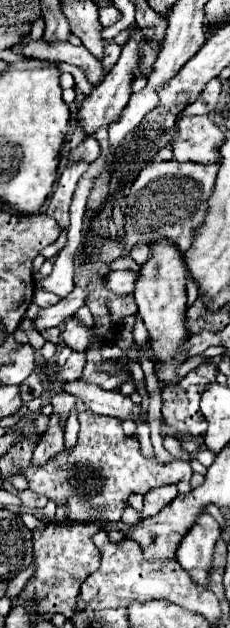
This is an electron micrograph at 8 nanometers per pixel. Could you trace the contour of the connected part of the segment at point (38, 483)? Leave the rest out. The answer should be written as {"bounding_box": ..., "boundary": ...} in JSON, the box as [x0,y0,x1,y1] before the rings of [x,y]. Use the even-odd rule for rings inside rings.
{"bounding_box":[24,400,192,524],"boundary":[[[80,400],[76,402],[76,408],[80,420],[76,448],[60,452],[54,460],[50,460],[42,468],[30,464],[30,468],[24,472],[32,492],[44,494],[56,504],[64,502],[68,506],[70,520],[90,522],[102,518],[102,522],[106,524],[116,524],[120,522],[120,516],[126,508],[126,500],[130,494],[136,492],[146,494],[152,488],[178,484],[182,480],[188,482],[192,478],[192,468],[190,462],[186,460],[176,460],[164,466],[160,466],[156,460],[146,460],[140,454],[140,444],[134,438],[124,438],[122,420],[114,416],[94,414]]]}

